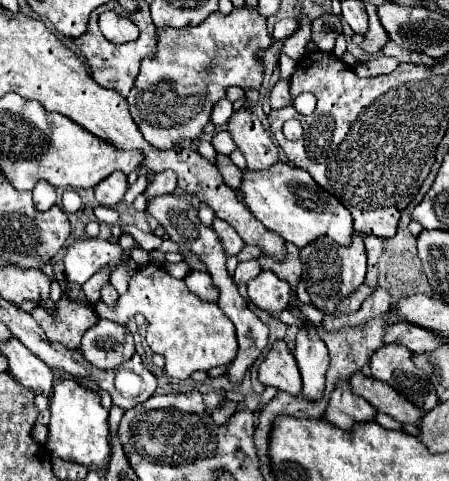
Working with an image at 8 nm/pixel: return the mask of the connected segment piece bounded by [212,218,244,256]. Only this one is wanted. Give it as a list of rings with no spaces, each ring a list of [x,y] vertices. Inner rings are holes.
[[[216,218],[212,228],[216,230],[216,234],[218,234],[218,238],[220,238],[222,246],[224,246],[226,256],[236,256],[244,248],[244,240],[238,236],[238,232],[230,224]]]

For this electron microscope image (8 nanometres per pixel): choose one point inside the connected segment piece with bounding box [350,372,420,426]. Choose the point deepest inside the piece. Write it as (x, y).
(384, 398)

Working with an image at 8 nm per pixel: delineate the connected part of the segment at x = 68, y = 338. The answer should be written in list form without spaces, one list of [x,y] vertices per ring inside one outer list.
[[[62,262],[54,264],[54,280],[60,284],[63,291],[62,298],[56,302],[56,314],[52,316],[46,308],[40,306],[40,308],[32,310],[32,316],[44,328],[48,340],[60,342],[62,346],[66,346],[70,350],[78,350],[82,334],[88,328],[98,324],[98,316],[96,316],[94,308],[90,308],[90,304],[88,306],[78,304],[64,294],[66,276],[64,276],[64,264]]]

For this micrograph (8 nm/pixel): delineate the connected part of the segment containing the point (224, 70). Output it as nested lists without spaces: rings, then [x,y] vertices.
[[[242,6],[228,16],[212,12],[198,26],[156,28],[156,44],[156,54],[142,60],[126,100],[144,138],[152,146],[168,150],[180,146],[182,140],[202,136],[212,106],[226,96],[228,86],[260,88],[264,64],[256,60],[256,52],[268,48],[272,38],[266,32],[266,18],[256,8]]]

